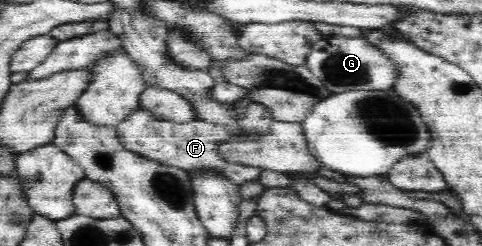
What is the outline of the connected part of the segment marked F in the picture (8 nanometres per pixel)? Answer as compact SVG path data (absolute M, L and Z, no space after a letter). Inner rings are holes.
M142 109L135 110L130 117L116 128L116 134L126 150L141 155L149 161L160 163L174 169L198 171L200 169L216 168L232 183L241 185L258 179L262 170L244 165L232 165L216 152L216 142L225 138L225 128L206 121L196 121L194 124L177 125L153 117Z

